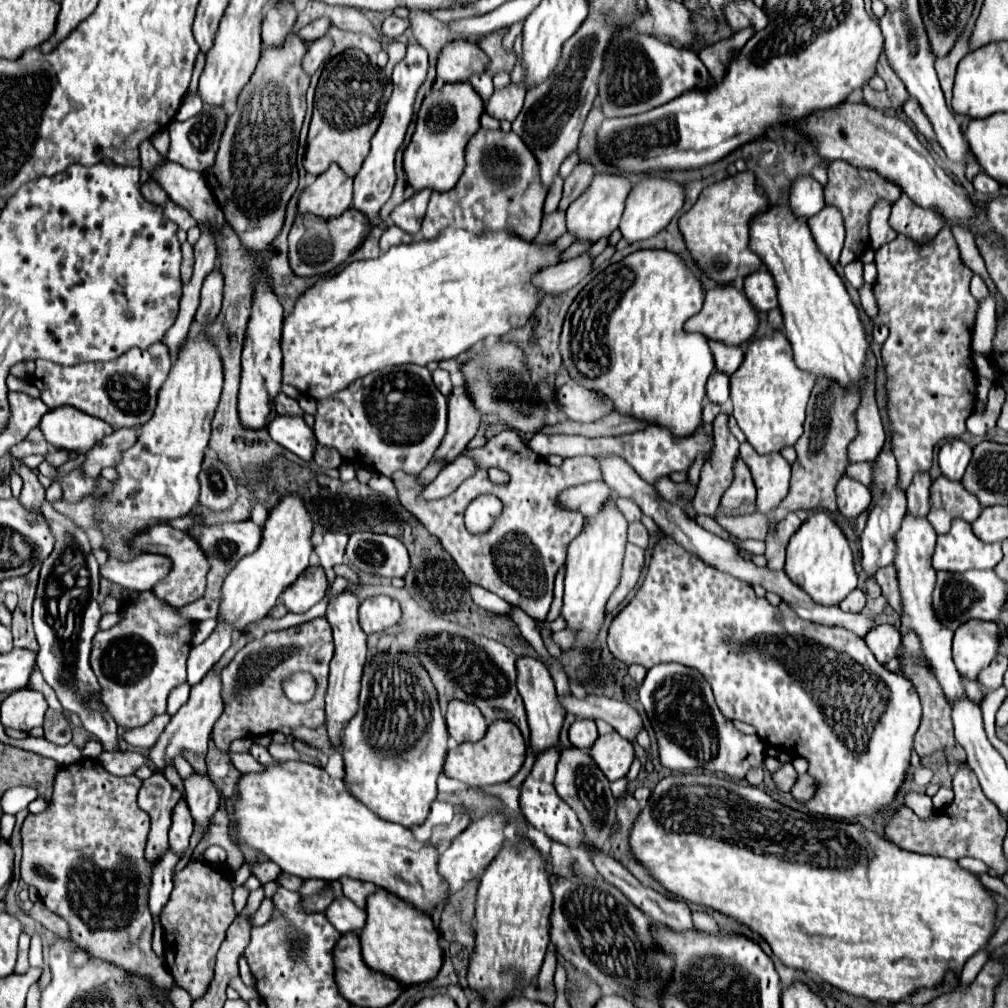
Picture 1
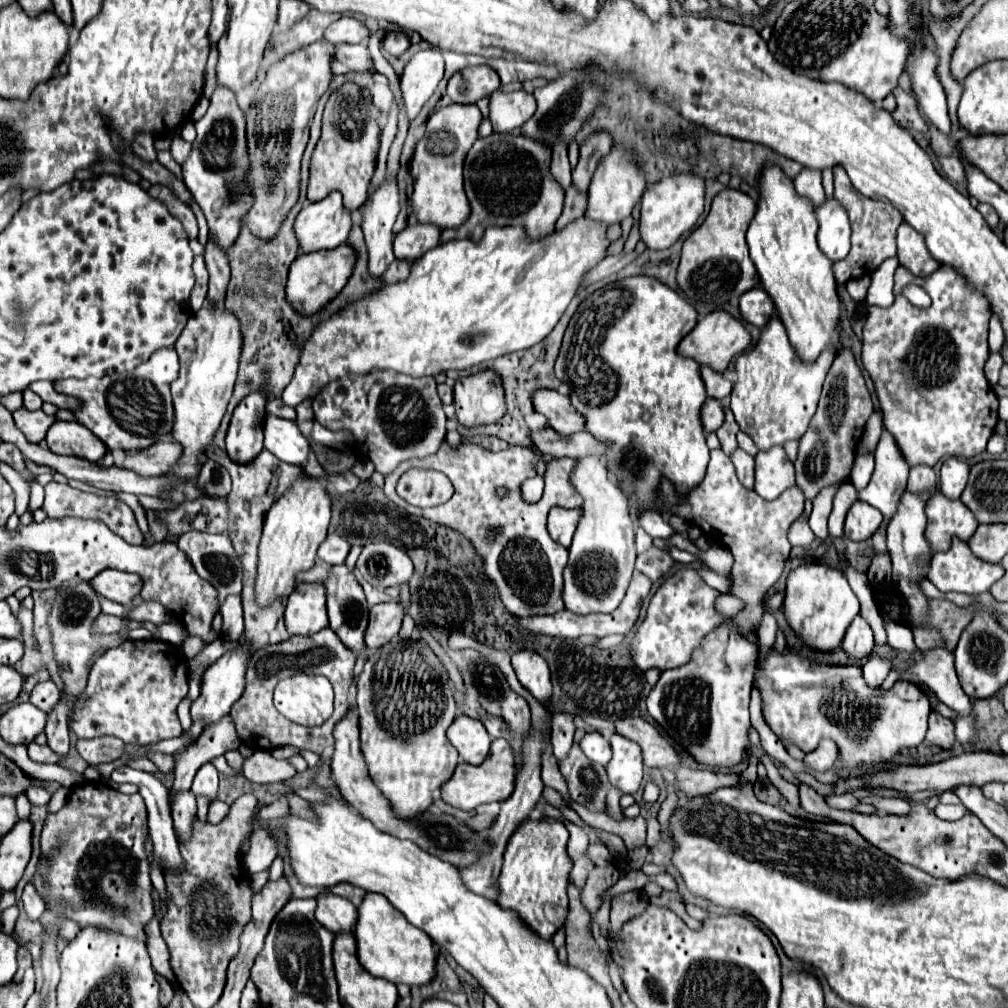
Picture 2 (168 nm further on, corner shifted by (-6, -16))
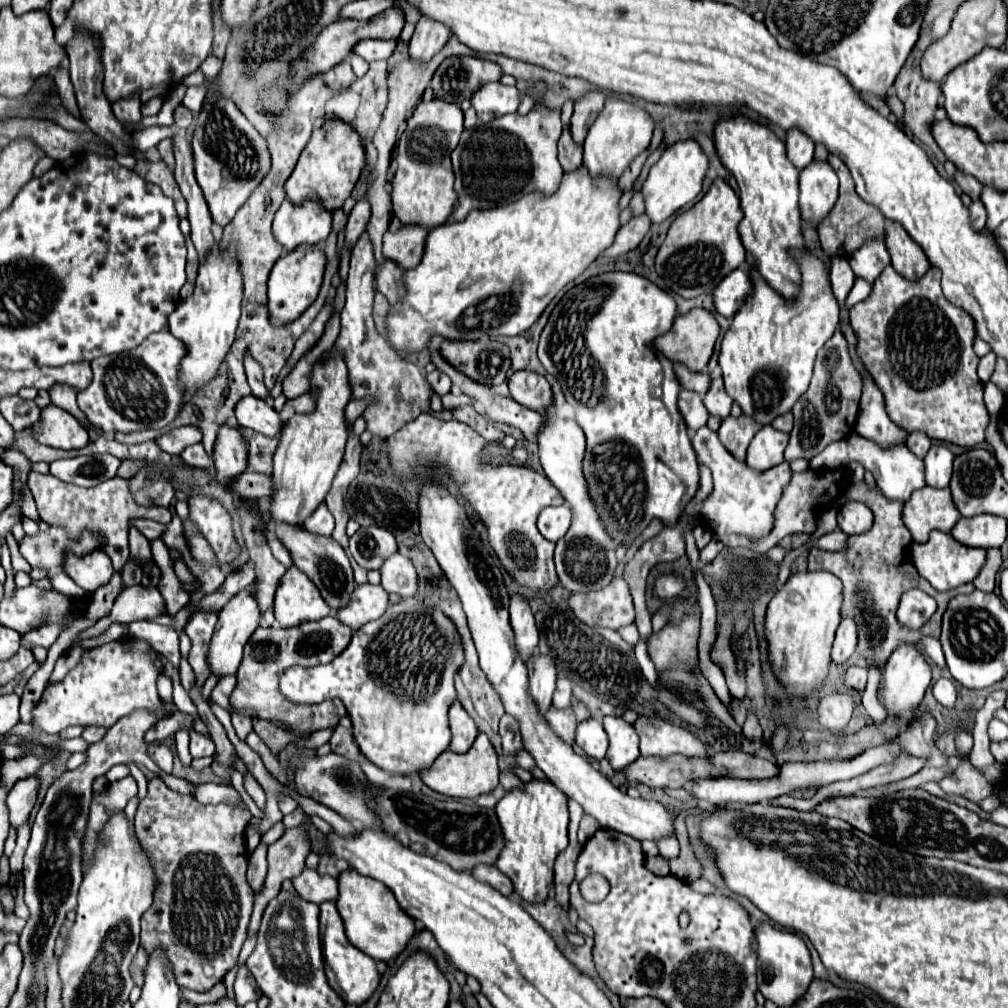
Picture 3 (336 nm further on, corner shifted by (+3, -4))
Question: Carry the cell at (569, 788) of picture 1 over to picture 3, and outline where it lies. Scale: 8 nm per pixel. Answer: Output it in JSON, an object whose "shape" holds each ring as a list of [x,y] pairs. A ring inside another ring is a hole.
{"shape":[[[550,708],[546,712],[546,720],[550,724],[550,728],[568,744],[574,742],[574,732],[576,732],[576,716],[574,716],[574,710],[572,708],[566,708],[566,710],[558,710],[558,708]]]}

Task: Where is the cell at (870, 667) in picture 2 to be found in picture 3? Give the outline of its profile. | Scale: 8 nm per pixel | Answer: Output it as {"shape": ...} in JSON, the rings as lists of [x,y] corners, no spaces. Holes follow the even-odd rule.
{"shape":[[[852,666],[846,670],[844,674],[844,684],[850,688],[850,690],[862,690],[866,686],[866,676],[868,676],[868,670],[866,668],[860,668],[860,666]]]}

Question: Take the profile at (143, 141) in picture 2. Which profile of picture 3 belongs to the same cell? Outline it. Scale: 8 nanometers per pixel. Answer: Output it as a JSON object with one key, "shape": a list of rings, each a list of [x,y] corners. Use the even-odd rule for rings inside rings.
{"shape":[[[130,96],[130,100],[118,100],[112,104],[114,116],[124,122],[124,124],[132,124],[136,126],[138,120],[142,118],[140,114],[140,96]]]}

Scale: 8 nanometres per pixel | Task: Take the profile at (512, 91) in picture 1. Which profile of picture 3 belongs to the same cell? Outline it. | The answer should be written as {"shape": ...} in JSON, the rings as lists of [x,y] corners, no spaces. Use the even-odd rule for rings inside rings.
{"shape":[[[490,82],[490,84],[484,84],[472,96],[470,102],[478,114],[478,120],[486,124],[494,118],[516,112],[518,102],[520,102],[520,94],[518,94],[516,86],[504,86],[500,82]]]}

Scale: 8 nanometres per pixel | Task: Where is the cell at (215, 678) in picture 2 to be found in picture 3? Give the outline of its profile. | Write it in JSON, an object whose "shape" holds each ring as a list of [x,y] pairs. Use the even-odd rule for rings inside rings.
{"shape":[[[256,584],[246,586],[244,590],[240,590],[238,594],[232,596],[232,600],[228,600],[228,604],[218,612],[218,624],[210,642],[210,652],[208,652],[208,664],[210,664],[210,672],[226,676],[226,674],[236,674],[240,660],[242,660],[242,650],[244,644],[248,642],[248,638],[252,636],[252,632],[258,628],[258,620],[260,620],[260,608],[254,596],[254,588]]]}

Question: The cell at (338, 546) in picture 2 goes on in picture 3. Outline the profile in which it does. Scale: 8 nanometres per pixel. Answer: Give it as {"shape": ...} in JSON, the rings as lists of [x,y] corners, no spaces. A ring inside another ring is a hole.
{"shape":[[[326,504],[318,506],[318,512],[314,512],[314,516],[310,516],[310,520],[304,524],[304,528],[308,532],[314,532],[314,534],[324,534],[324,536],[332,534],[332,530],[334,530],[334,516],[326,508]]]}

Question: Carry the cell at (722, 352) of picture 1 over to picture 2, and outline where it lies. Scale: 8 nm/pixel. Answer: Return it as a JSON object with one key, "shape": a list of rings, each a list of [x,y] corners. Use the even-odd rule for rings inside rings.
{"shape":[[[707,364],[701,366],[701,376],[703,376],[703,382],[705,382],[705,388],[707,388],[707,394],[711,398],[717,398],[717,400],[723,400],[731,394],[731,388],[733,388],[733,380],[725,374],[719,374],[715,370],[711,370]]]}

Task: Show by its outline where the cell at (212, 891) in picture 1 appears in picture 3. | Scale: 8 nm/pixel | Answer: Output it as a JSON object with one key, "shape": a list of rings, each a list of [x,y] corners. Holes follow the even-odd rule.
{"shape":[[[158,776],[148,782],[148,794],[138,806],[136,834],[142,840],[158,876],[154,902],[142,914],[140,944],[148,954],[154,948],[164,946],[174,968],[176,982],[184,988],[208,992],[238,964],[238,954],[248,936],[248,922],[254,904],[254,892],[246,882],[248,852],[244,844],[244,830],[250,818],[252,814],[248,808],[236,808],[230,804],[204,806],[194,796],[172,792]]]}

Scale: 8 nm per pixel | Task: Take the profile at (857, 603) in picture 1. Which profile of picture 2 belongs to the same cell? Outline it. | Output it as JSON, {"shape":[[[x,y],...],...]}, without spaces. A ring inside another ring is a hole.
{"shape":[[[855,616],[853,622],[849,624],[841,648],[853,660],[867,658],[873,652],[873,632],[871,632],[869,624],[861,616]]]}

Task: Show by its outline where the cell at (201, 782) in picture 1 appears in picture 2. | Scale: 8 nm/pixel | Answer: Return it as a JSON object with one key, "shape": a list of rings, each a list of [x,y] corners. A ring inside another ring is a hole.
{"shape":[[[203,764],[203,768],[199,768],[191,792],[195,796],[205,796],[211,802],[217,800],[217,788],[219,788],[219,780],[217,780],[217,770],[213,764]]]}

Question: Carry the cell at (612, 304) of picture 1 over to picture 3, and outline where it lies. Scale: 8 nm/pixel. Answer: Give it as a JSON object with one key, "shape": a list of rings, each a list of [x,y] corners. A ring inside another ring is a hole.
{"shape":[[[608,272],[570,288],[552,310],[540,334],[538,358],[548,374],[560,382],[564,396],[576,408],[576,422],[586,434],[582,472],[594,508],[598,508],[610,538],[626,546],[632,546],[654,518],[662,520],[664,526],[674,526],[688,502],[696,496],[700,482],[696,452],[676,406],[680,384],[674,376],[672,362],[652,344],[656,336],[670,330],[674,318],[676,302],[668,292],[638,274]]]}

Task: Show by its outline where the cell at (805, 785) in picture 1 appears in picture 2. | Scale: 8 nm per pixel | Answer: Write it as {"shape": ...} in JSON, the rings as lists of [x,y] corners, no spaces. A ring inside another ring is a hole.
{"shape":[[[847,792],[847,794],[841,794],[841,796],[825,796],[825,802],[831,808],[837,808],[837,810],[853,810],[855,804],[857,804],[857,798]]]}

